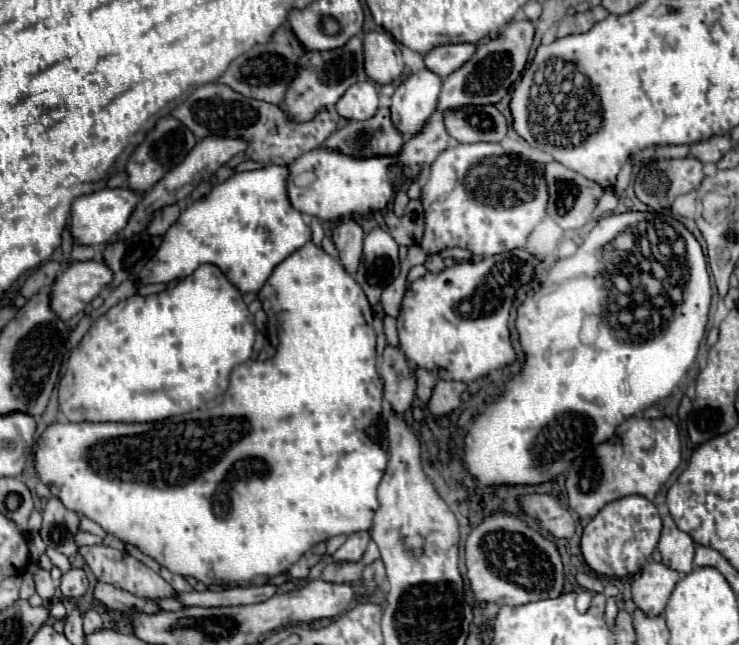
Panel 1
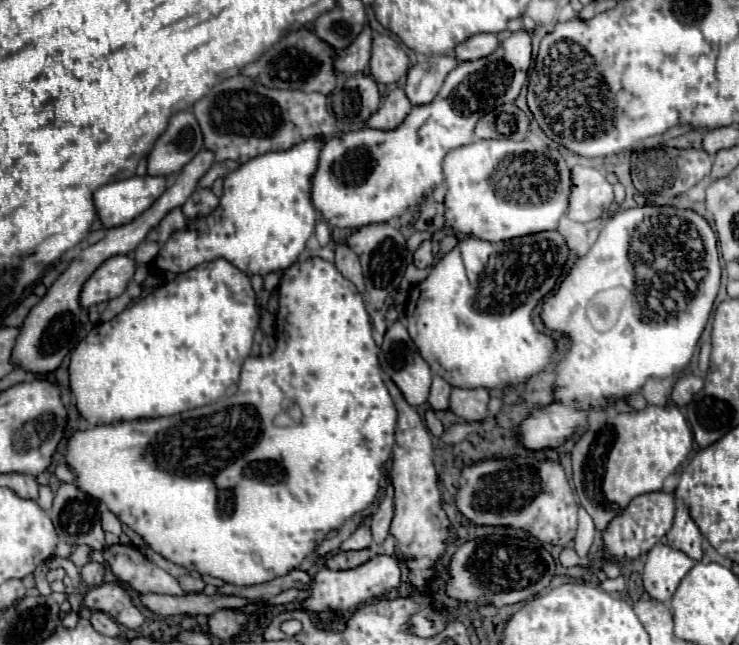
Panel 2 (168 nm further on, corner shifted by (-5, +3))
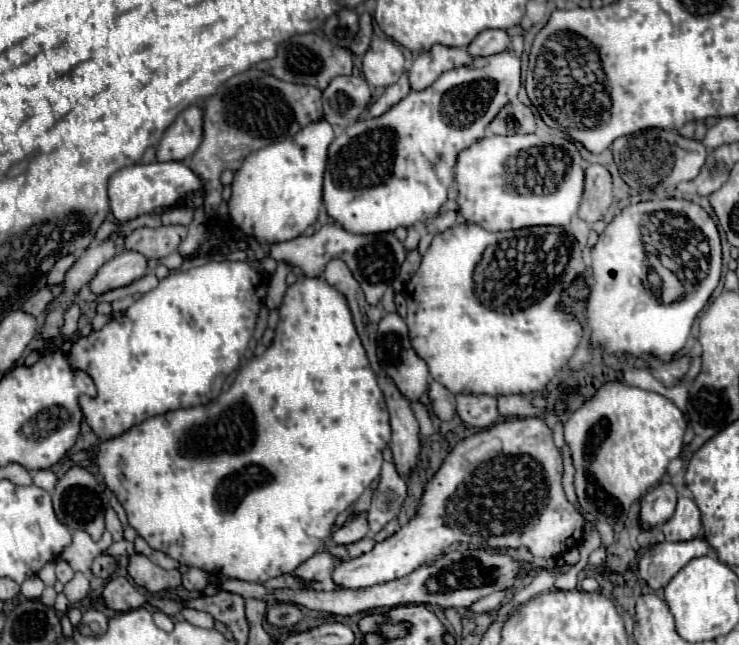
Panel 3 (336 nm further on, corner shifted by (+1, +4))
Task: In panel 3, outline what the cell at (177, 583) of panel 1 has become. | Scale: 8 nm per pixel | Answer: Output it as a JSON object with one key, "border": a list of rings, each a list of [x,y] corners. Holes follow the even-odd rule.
{"border":[[[190,570],[188,574],[182,576],[182,584],[186,590],[204,590],[206,588],[206,574],[198,570]]]}

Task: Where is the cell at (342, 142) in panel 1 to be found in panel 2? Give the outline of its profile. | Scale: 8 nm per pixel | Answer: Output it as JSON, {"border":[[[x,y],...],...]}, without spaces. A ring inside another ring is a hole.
{"border":[[[396,87],[384,99],[380,109],[368,119],[368,127],[374,127],[374,129],[394,129],[394,127],[398,127],[404,121],[404,117],[408,115],[410,109],[412,109],[412,103],[408,101],[404,89]]]}

